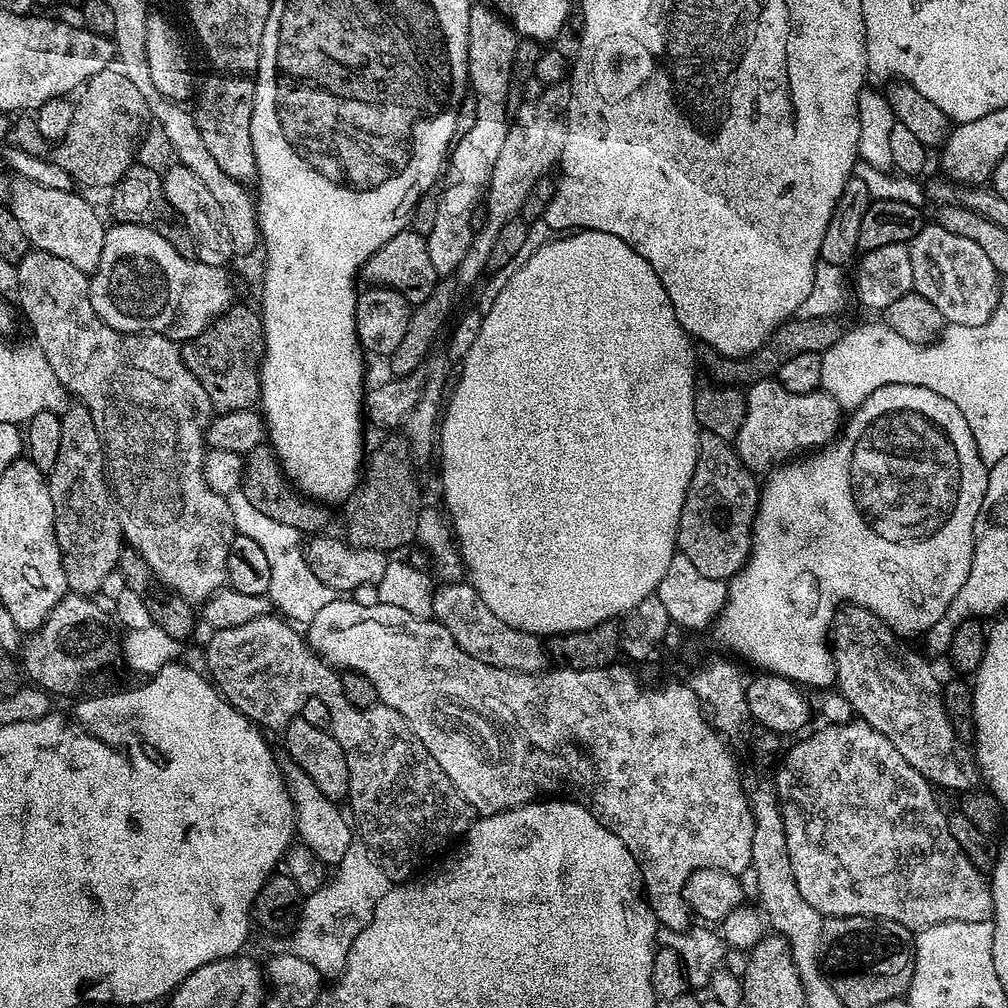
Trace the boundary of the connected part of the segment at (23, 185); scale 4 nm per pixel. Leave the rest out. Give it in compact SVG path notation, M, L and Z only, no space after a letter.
M20 178L11 185L10 207L33 249L54 254L70 262L70 266L91 274L96 271L98 258L102 258L106 224L100 221L91 202L83 200L78 192L50 190L50 186L38 186L38 182Z

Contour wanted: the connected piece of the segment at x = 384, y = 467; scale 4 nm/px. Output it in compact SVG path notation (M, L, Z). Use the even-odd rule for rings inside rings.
M392 435L396 436L390 437L388 444L382 445L373 456L371 453L362 485L355 493L356 509L348 520L346 533L351 547L392 554L395 548L404 548L417 539L418 518L422 509L420 484L416 481L418 468L403 435Z

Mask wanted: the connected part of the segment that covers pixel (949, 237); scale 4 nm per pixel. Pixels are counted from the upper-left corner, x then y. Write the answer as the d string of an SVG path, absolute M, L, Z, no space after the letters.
M928 222L912 237L907 250L910 266L914 266L913 289L926 302L934 302L948 324L982 326L988 320L1000 297L1002 277L994 262L990 262L990 254L978 242L970 242L970 238L950 234L942 225Z

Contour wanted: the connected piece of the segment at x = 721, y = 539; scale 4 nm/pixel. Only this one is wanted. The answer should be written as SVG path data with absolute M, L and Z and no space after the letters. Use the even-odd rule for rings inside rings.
M701 431L700 451L696 454L694 474L682 506L680 528L676 532L679 555L690 558L698 574L727 582L748 561L752 550L752 518L759 503L758 480L756 484L755 479L757 477L740 461L740 455L729 441L718 438L718 434Z

